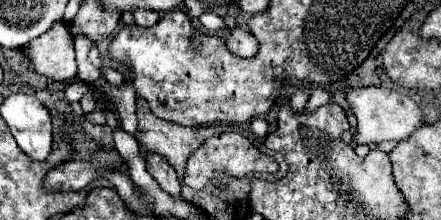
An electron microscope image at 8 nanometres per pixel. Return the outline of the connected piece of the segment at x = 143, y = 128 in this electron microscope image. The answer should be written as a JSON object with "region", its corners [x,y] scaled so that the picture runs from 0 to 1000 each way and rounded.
{"region":[[[322,441],[308,450],[308,523],[313,523],[313,586],[308,586],[304,623],[308,623],[313,659],[376,714],[381,741],[399,768],[408,823],[417,805],[417,750],[422,750],[422,723],[431,714],[431,695],[440,695],[449,668],[458,668],[458,650],[472,623],[481,623],[481,605],[499,605],[499,577],[490,577],[490,568],[481,568],[481,577],[417,577],[417,568],[404,568],[390,550],[372,550],[340,505],[331,450],[322,450]]]}

